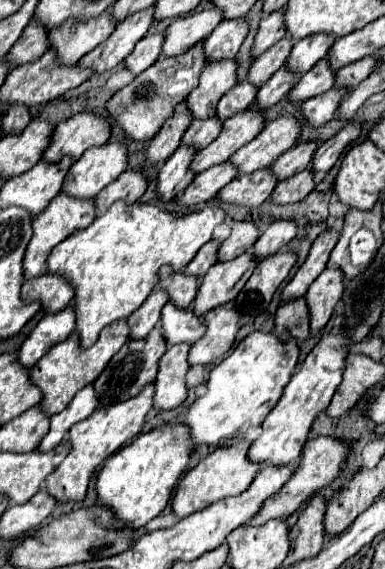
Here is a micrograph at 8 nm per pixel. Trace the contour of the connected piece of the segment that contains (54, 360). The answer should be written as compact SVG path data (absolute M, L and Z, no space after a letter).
M127 319L123 321L115 321L111 325L107 325L99 339L95 341L95 345L91 345L87 351L79 351L79 339L75 339L75 335L71 333L63 343L51 347L39 361L37 365L31 369L31 381L43 391L43 401L41 401L41 409L45 409L49 415L61 413L69 401L75 397L77 391L81 391L83 387L91 385L101 371L105 369L105 365L111 361L111 357L123 347L123 343L129 341L129 325Z

